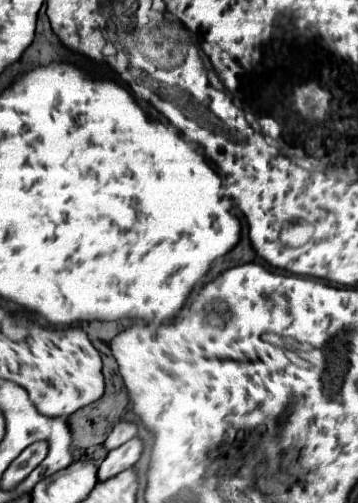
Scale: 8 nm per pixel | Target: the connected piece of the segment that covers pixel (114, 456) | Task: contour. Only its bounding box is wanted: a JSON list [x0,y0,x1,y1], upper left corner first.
[97,437,143,481]

